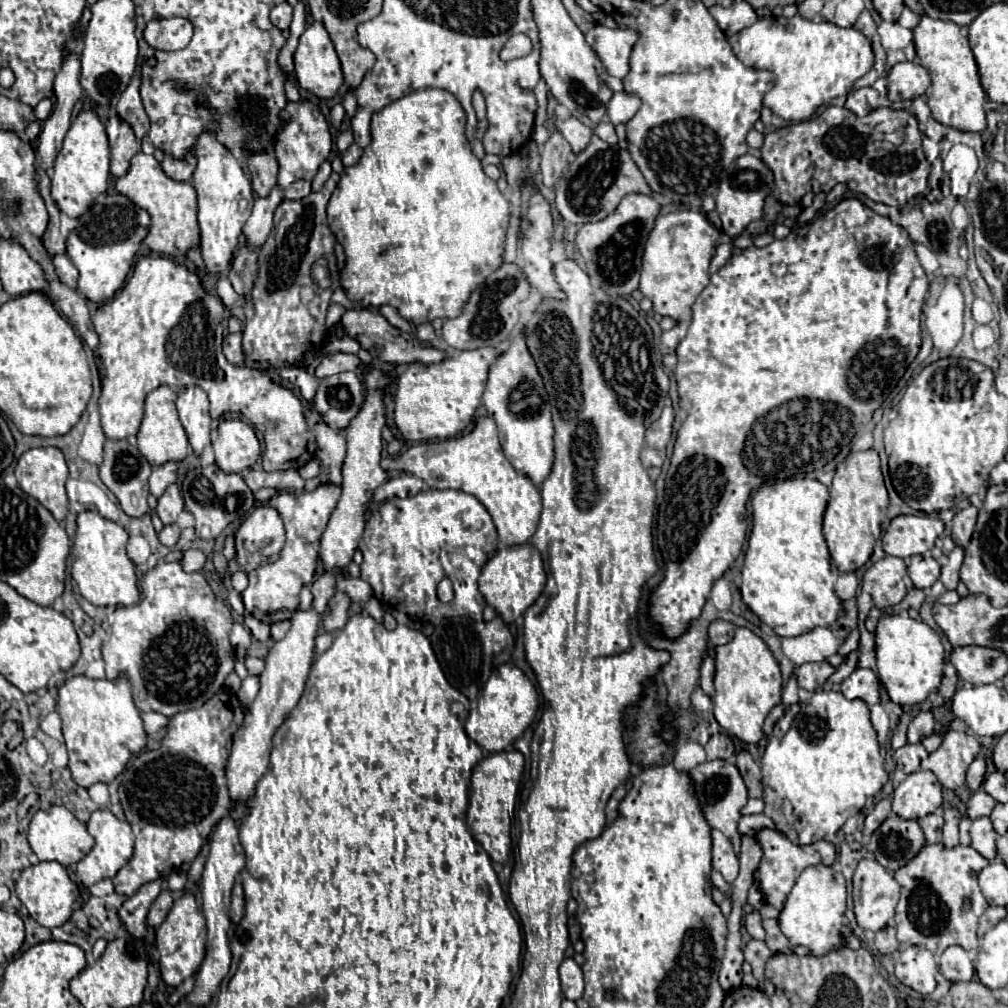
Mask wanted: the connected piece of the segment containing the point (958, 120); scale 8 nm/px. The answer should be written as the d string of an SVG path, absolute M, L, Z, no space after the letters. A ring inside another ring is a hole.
M921 17L919 25L913 29L913 43L917 49L919 63L931 73L929 109L935 121L959 131L985 131L987 117L983 105L987 103L987 93L979 79L977 61L969 47L967 37L961 27L951 21L937 21L931 17Z

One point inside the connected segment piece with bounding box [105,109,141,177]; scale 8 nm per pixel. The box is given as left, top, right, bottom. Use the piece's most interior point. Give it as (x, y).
(123, 144)

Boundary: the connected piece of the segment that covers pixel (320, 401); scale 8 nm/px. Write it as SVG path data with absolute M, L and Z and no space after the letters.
M339 373L319 381L315 409L333 429L345 429L363 403L363 385L357 373Z

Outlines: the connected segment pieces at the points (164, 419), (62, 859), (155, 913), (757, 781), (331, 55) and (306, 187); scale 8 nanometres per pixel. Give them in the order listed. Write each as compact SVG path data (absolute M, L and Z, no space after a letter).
M167 385L157 387L145 399L145 415L143 415L139 433L137 433L137 441L139 441L141 455L151 465L163 465L167 461L179 463L189 453L189 441L187 441L185 429L181 427L181 421L179 421L177 409L175 409L175 399L177 399L177 393L171 387L167 387Z
M51 805L49 809L39 809L29 823L29 845L39 861L57 861L61 865L73 865L81 861L93 847L93 837L87 833L85 823L81 823L69 809L61 805Z
M163 889L163 891L159 893L159 897L153 901L153 905L149 907L149 913L147 913L147 925L153 927L153 929L157 929L157 927L163 923L165 915L169 913L171 903L173 903L173 895L171 895L167 889Z
M747 749L739 751L735 757L735 765L741 771L741 777L745 781L745 787L749 791L749 797L761 797L763 793L763 783L761 783L761 767L759 763L751 757Z
M313 23L311 27L305 29L305 33L299 39L299 47L293 55L293 61L295 61L295 77L297 77L299 87L309 93L315 93L315 97L331 99L343 85L343 73L341 73L337 53L335 53L333 43L321 23Z
M295 181L295 183L291 183L287 187L285 197L287 199L303 199L309 193L311 193L311 183L307 183L307 181Z

